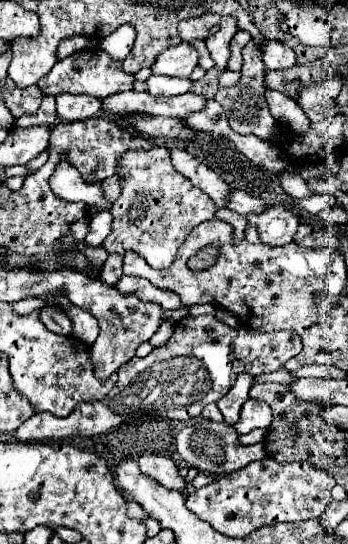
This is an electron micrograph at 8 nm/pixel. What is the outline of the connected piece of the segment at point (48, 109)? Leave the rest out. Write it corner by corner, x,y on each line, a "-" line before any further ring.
44,97
42,99
42,105
38,109
36,115
24,115
18,119
18,127
34,127
34,125
40,125
40,127
52,127
56,123
58,115
56,115
56,103
54,103
54,97

